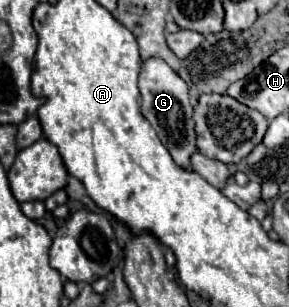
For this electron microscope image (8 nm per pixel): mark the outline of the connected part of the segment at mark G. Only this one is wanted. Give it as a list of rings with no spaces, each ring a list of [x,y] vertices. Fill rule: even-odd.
[[[149,58],[141,64],[139,76],[139,92],[141,92],[141,112],[155,128],[159,140],[169,150],[171,158],[181,168],[191,168],[191,154],[197,152],[197,134],[195,134],[195,120],[193,120],[193,106],[189,102],[189,88],[187,84],[161,60]]]

